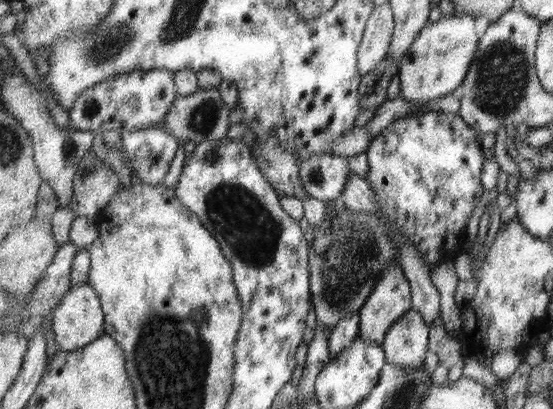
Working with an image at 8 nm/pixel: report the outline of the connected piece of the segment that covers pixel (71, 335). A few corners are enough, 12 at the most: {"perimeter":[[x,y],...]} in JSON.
{"perimeter":[[72,286],[52,319],[59,350],[72,352],[105,334],[97,289]]}

